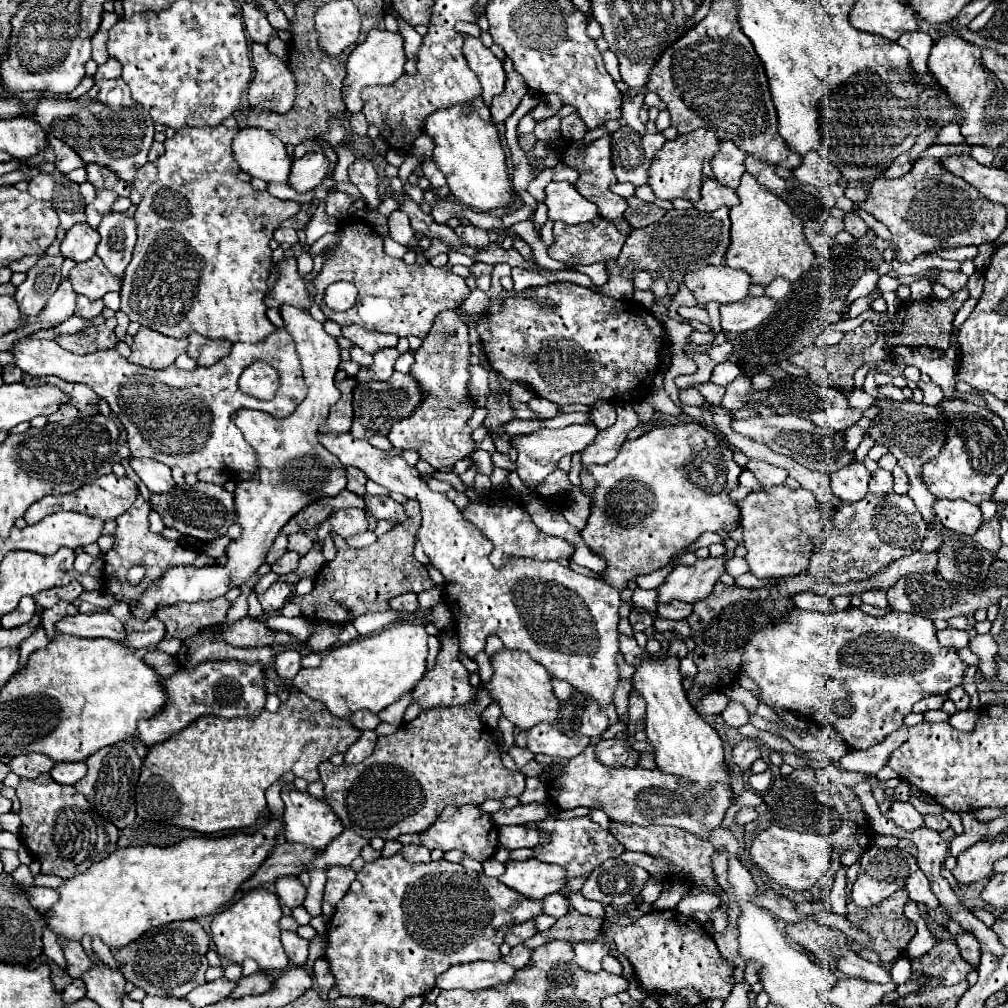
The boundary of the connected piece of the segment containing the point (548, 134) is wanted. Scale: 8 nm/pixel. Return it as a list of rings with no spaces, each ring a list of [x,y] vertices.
[[[552,116],[538,121],[534,128],[534,134],[538,140],[549,142],[560,136],[561,118]]]

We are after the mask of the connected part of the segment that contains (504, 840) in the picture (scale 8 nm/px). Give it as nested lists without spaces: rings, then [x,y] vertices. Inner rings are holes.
[[[500,826],[500,846],[506,850],[516,850],[516,848],[534,848],[536,844],[542,844],[548,840],[544,832],[540,830],[530,830],[526,826]]]

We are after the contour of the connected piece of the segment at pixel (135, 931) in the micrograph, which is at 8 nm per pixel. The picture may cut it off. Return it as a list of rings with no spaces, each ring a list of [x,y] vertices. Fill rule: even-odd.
[[[270,820],[264,828],[250,834],[186,838],[168,848],[152,844],[118,848],[102,862],[92,864],[86,872],[64,880],[56,888],[60,898],[48,908],[46,926],[60,940],[80,942],[88,934],[90,938],[100,938],[108,948],[124,948],[150,928],[216,912],[260,868],[276,844],[280,828],[278,820]]]

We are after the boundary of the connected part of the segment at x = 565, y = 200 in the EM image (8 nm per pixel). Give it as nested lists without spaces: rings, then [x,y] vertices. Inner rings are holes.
[[[550,182],[546,186],[546,200],[548,218],[552,222],[562,220],[566,224],[582,224],[588,220],[598,218],[596,204],[588,202],[570,182]]]

